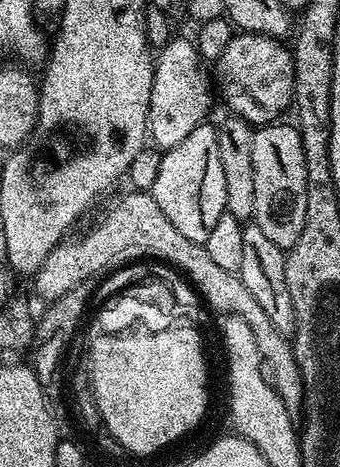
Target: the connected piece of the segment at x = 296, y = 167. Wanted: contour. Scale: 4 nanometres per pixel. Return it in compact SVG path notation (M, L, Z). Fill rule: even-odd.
M271 124L269 126L260 126L253 131L252 134L252 171L253 183L255 185L255 208L252 217L253 225L260 228L260 232L264 232L264 236L268 236L268 240L272 240L272 244L276 244L280 249L289 252L296 240L300 240L300 232L304 232L304 208L308 204L308 192L306 191L306 153L302 147L302 135L298 133L297 125L282 126L283 124Z

